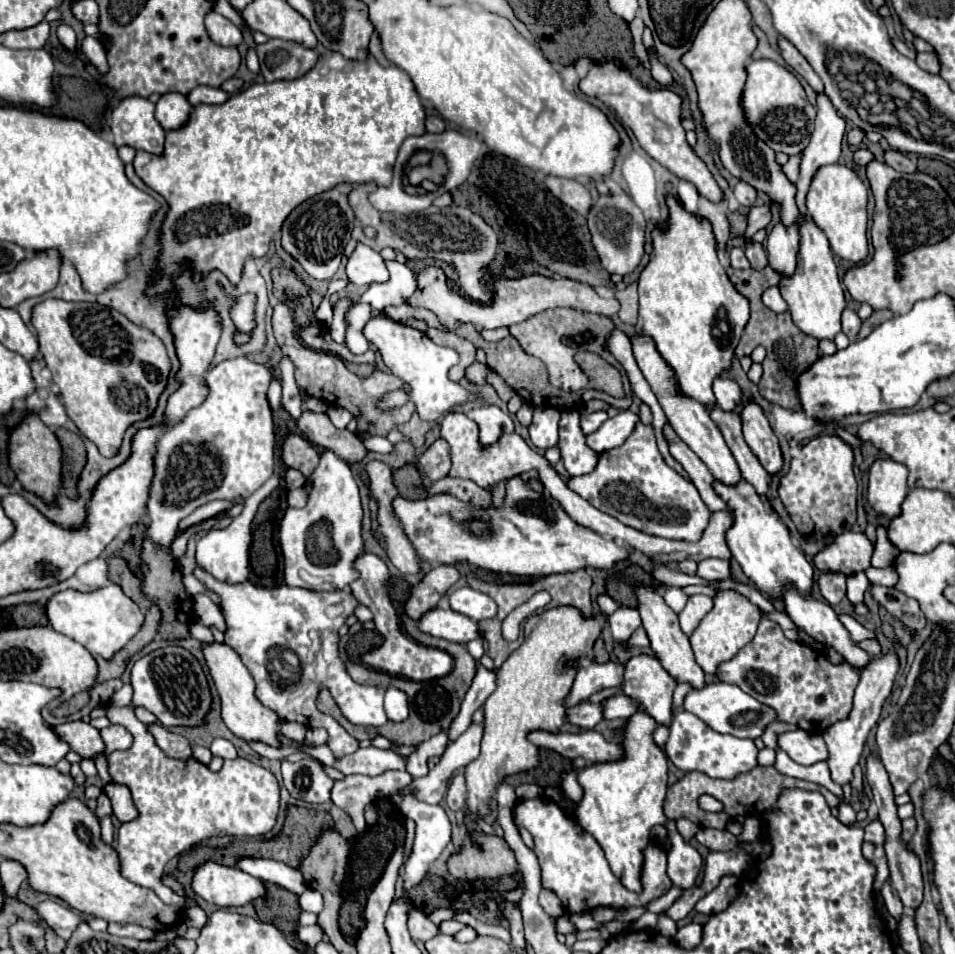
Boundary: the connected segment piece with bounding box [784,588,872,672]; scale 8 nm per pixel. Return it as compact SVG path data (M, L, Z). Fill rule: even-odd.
M790 588L790 590L784 594L784 606L786 606L786 614L790 616L790 620L792 620L798 628L806 630L806 632L808 632L814 640L818 640L820 644L824 644L824 646L828 646L828 648L834 648L834 650L844 658L844 662L848 662L854 670L862 672L862 670L868 668L868 664L872 662L872 656L870 656L866 650L862 650L856 642L850 640L848 630L842 626L842 622L838 620L838 614L830 608L830 604L820 602L820 600L814 600L814 598L804 598L796 588Z

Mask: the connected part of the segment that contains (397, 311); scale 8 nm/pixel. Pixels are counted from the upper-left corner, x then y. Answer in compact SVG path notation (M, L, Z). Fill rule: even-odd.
M402 304L402 306L390 306L384 310L392 320L410 320L410 318L416 318L416 320L426 320L430 326L434 328L442 328L442 324L438 322L438 318L434 314L430 314L428 310L422 310L422 308L412 308L408 304Z

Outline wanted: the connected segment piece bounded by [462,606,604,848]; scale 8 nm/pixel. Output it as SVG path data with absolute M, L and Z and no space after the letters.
M558 606L558 608L550 608L542 614L534 614L526 620L524 626L524 644L510 654L510 658L500 666L500 670L496 672L496 690L488 696L488 700L482 706L484 712L484 734L482 734L482 742L480 742L480 756L476 760L472 760L464 770L464 778L466 778L466 788L468 788L468 796L466 796L466 830L468 830L468 838L474 842L476 848L480 848L480 844L474 840L474 832L476 828L476 820L478 818L486 818L492 814L492 798L496 794L498 784L502 784L502 780L510 774L518 774L518 772L526 772L532 770L540 764L540 748L532 742L528 742L528 734L536 732L536 730L546 730L546 732L558 732L560 726L564 724L564 714L566 714L566 706L564 706L564 698L568 696L574 676L576 676L576 668L568 668L566 660L570 658L588 658L592 654L592 646L596 642L596 638L602 634L604 628L604 616L592 616L592 618L584 618L580 614L578 608L572 606Z

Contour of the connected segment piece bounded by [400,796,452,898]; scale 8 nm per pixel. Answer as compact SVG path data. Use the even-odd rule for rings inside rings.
M406 796L406 798L402 800L402 804L400 804L400 810L402 810L408 818L414 818L414 822L416 822L416 836L414 836L412 852L410 852L410 856L408 856L406 862L404 862L404 884L402 884L402 886L404 886L404 896L410 898L410 896L408 896L408 890L414 888L414 886L418 886L418 884L426 878L426 874L428 874L428 870L430 870L430 864L432 864L432 862L442 854L442 850L448 846L452 830L450 830L450 820L448 820L448 816L446 816L446 812L444 812L442 806L430 806L430 804L418 802L418 800L412 798L412 796Z

